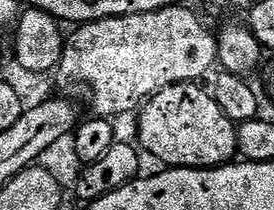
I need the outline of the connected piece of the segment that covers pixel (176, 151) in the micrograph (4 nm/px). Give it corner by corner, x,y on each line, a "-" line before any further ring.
187,83
185,85
173,85
172,87
164,87
164,91
160,91
156,96
150,98
143,104
138,117
138,141
137,144
143,150
147,149
152,156
158,161
163,161
163,166
173,167
175,169
217,169
220,165
231,164
238,157
238,125
232,119
228,119
228,115
224,115
224,111
220,111
220,107
216,103
213,92
209,88
201,89
203,86
198,83

